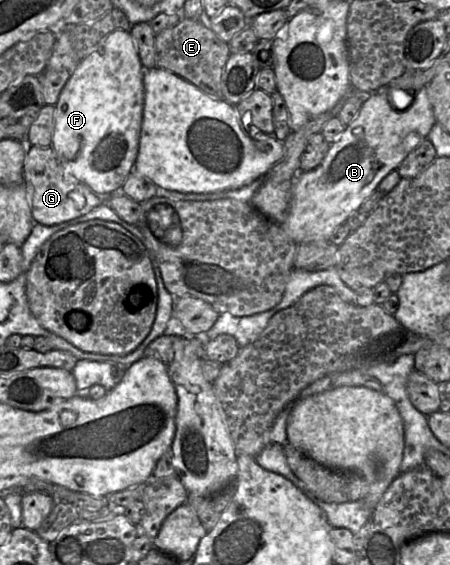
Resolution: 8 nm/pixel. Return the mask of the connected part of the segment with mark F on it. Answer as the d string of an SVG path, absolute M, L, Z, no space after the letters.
M129 30L114 31L107 35L107 37L100 44L98 44L97 47L95 47L83 60L81 60L77 68L71 73L70 78L63 87L59 95L59 99L55 104L51 148L55 151L57 157L62 160L62 166L66 173L69 173L75 177L78 181L86 185L96 194L111 194L112 192L119 192L126 179L134 169L134 164L139 149L139 139L143 120L144 70L145 69L141 64L136 45Z

